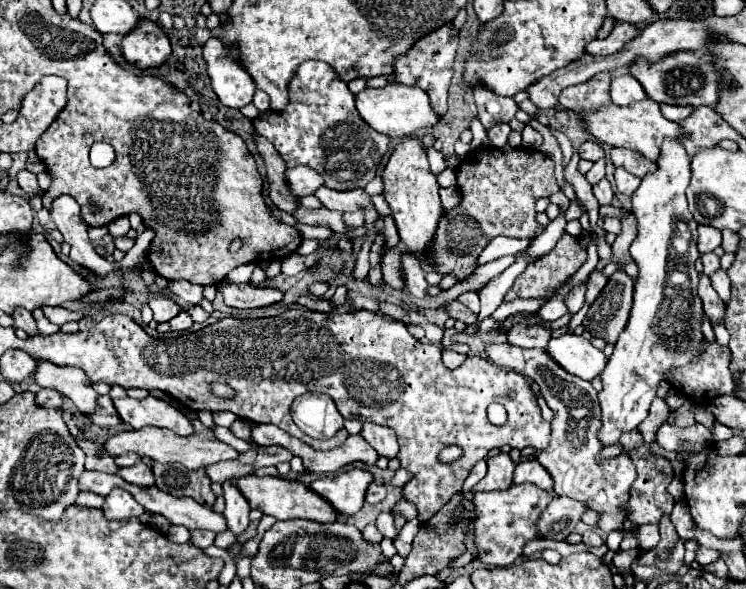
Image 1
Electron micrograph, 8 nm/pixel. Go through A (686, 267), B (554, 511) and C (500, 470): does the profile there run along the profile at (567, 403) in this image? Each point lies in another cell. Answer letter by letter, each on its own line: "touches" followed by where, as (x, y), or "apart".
A: touches (600, 421)
B: touches (575, 499)
C: apart

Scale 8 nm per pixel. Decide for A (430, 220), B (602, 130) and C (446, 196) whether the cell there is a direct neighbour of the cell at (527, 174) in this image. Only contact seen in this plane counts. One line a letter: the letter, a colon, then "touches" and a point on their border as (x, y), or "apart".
A: touches (435, 229)
B: apart
C: touches (458, 202)

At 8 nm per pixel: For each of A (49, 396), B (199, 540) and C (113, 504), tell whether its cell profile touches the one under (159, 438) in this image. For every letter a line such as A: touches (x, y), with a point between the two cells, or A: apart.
A: apart
B: apart
C: apart

